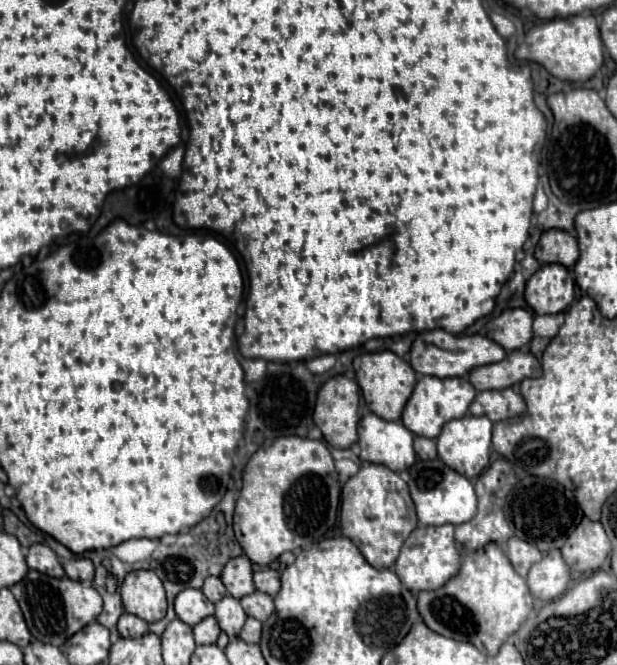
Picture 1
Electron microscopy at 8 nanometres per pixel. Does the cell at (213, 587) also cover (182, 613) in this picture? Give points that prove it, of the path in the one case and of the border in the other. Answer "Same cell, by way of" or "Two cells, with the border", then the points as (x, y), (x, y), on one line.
Two cells, with the border (200, 588), (200, 590), (203, 592), (203, 595), (205, 595), (205, 597), (207, 597), (209, 601), (212, 601), (215, 604)

